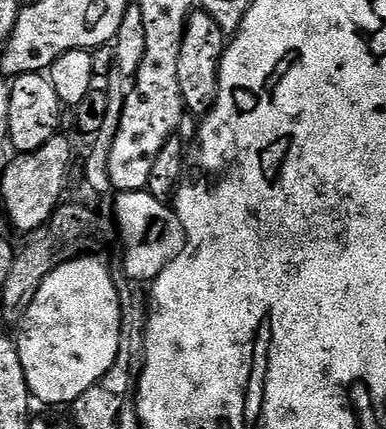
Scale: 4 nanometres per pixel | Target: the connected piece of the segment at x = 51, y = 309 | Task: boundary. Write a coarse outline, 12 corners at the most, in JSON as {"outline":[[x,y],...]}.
{"outline":[[93,254],[16,335],[31,396],[73,403],[116,361],[122,299]]}

